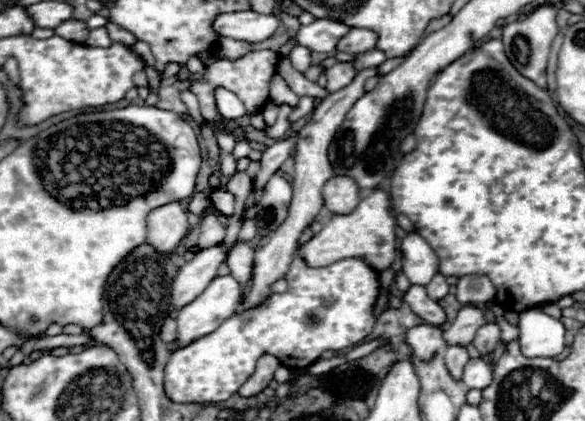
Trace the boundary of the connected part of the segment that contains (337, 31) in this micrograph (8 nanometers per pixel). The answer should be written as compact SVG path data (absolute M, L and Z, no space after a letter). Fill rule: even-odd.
M314 19L314 23L298 29L296 41L310 51L326 53L336 49L338 39L342 39L346 31L350 31L350 27L346 27L344 23L338 23L332 19Z

